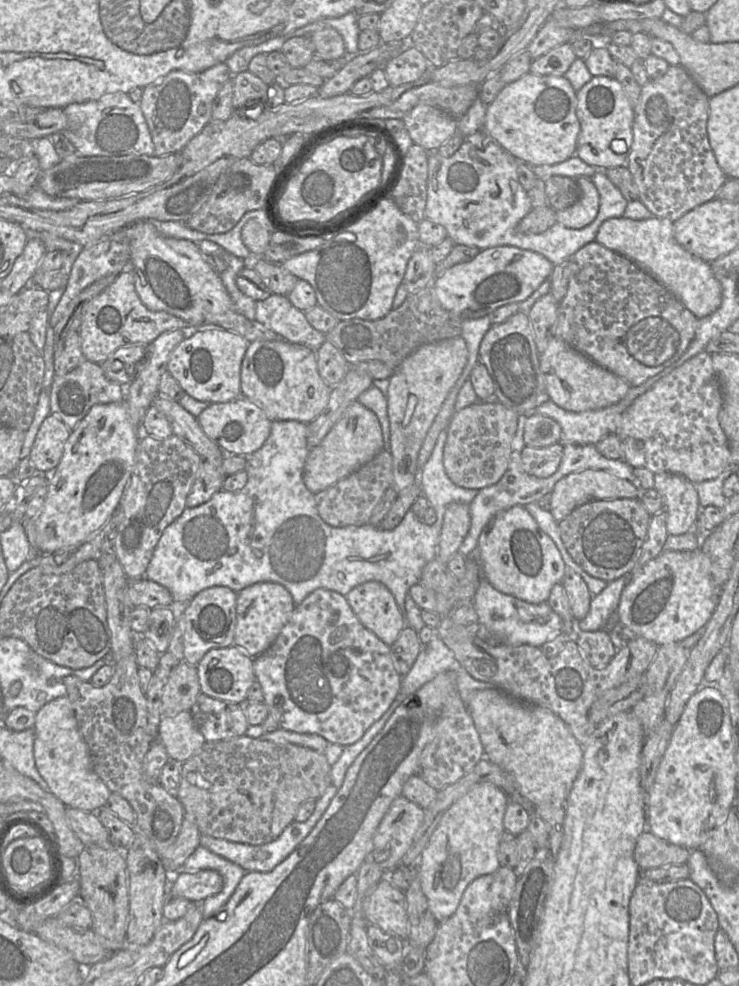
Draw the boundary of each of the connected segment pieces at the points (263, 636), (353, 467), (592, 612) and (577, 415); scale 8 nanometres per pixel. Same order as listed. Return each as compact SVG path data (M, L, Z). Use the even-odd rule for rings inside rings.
M259 582L244 588L237 593L234 646L257 657L274 643L295 606L290 592L279 583Z
M358 400L351 403L321 443L310 449L303 482L313 494L319 493L349 476L384 449L382 428L376 414Z
M631 573L609 582L603 591L593 596L587 615L576 623L577 631L589 632L604 629L609 616L616 610L618 612L621 593L628 584L630 576Z
M673 366L664 368L662 371L647 379L640 386L630 386L627 394L617 403L608 407L596 410L587 410L583 412L572 412L565 410L555 404L551 399L539 405L533 413L540 414L546 417L554 419L561 427L561 439L562 444L578 444L595 445L609 434L615 434L617 427L619 426L620 417L623 412L638 398L649 390L658 380L667 376L673 370Z

